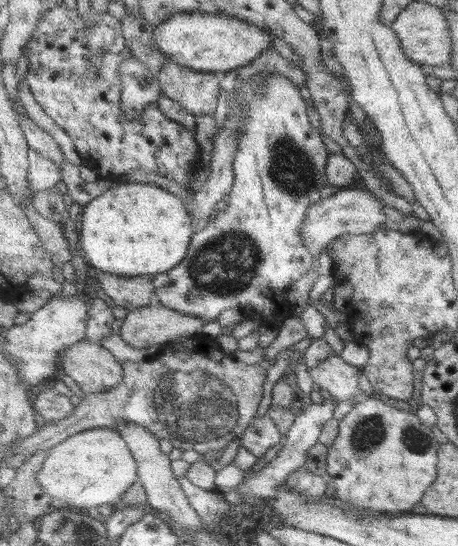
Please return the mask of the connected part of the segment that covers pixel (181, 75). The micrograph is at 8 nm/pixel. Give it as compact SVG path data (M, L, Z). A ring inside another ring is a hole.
M168 57L159 74L165 95L189 112L197 117L216 113L222 95L221 74L201 72Z

